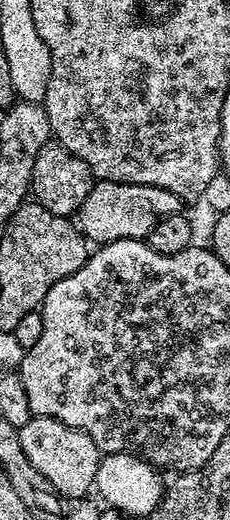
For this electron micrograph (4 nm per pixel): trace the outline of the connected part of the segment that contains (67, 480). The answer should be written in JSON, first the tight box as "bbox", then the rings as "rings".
{"bbox":[19,415,103,498],"rings":[[[32,415],[26,425],[19,430],[19,442],[23,453],[35,469],[43,474],[49,488],[64,498],[81,496],[92,489],[97,482],[97,467],[103,453],[97,449],[95,442],[86,432],[67,426],[55,418]]]}

